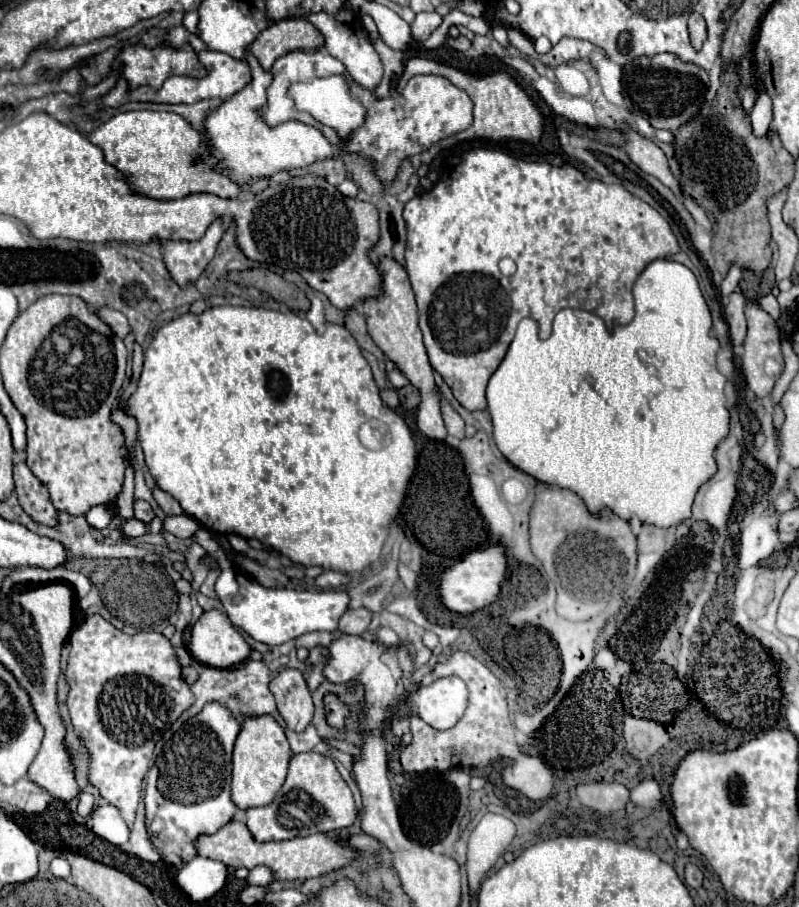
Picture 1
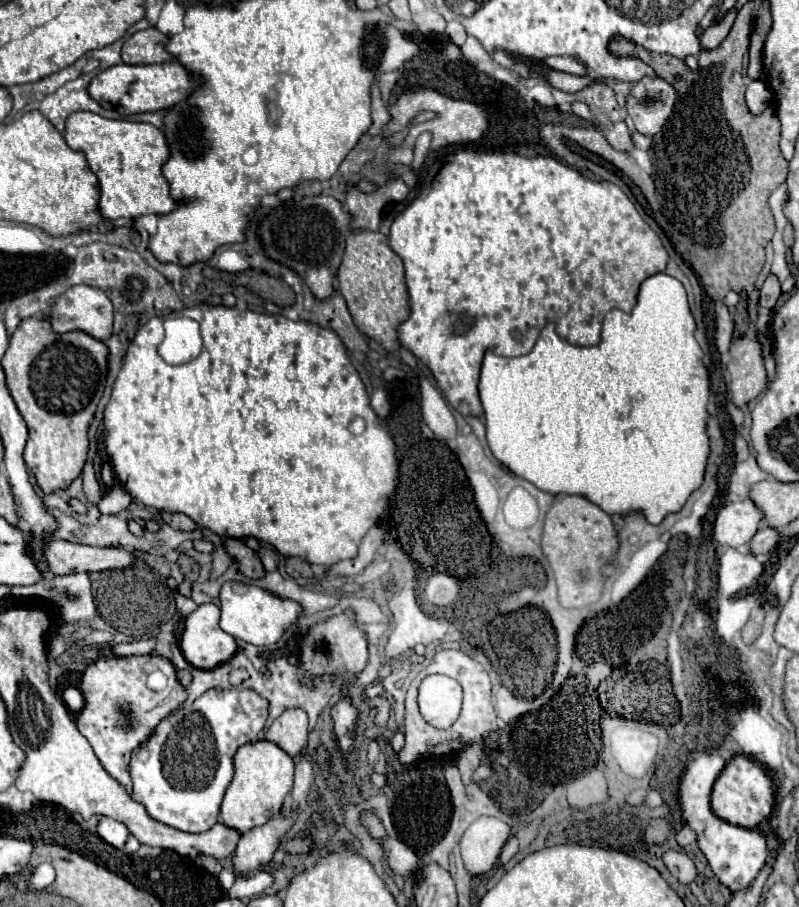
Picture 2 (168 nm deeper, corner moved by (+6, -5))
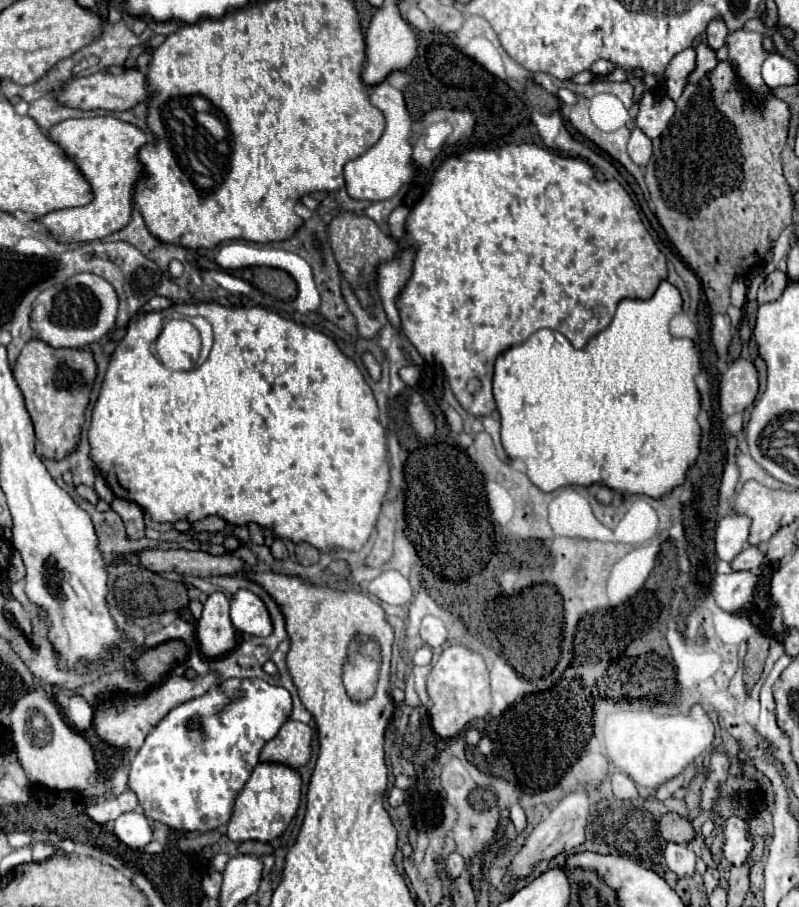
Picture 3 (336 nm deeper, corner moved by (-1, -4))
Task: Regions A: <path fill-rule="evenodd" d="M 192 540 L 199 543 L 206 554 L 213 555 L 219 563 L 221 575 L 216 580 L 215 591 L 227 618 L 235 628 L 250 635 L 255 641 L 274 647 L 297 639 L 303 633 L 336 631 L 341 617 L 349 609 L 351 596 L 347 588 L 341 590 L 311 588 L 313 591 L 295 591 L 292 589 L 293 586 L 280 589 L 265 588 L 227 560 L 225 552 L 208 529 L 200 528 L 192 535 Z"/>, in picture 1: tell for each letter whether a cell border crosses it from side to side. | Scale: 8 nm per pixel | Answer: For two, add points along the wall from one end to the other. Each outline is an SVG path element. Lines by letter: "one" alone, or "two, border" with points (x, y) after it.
A: one

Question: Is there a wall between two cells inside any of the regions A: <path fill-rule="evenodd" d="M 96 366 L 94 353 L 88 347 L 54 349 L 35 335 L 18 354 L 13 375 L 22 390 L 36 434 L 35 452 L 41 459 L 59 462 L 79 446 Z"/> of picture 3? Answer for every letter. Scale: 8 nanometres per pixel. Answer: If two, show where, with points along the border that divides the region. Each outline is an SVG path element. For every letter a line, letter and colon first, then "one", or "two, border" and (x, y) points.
A: one

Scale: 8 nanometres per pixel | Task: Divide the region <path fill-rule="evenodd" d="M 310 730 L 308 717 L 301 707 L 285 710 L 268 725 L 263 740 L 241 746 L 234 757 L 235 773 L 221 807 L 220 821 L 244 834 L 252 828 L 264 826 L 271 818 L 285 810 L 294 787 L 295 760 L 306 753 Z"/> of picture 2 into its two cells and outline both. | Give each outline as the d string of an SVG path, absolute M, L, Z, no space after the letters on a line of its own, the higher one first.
M301 707L285 710L268 725L264 740L277 744L291 758L299 758L306 753L310 730L308 717Z
M264 739L241 746L234 757L233 780L220 807L221 823L244 834L252 828L264 826L271 818L285 810L283 802L287 804L291 788L294 787L295 760L277 744Z

